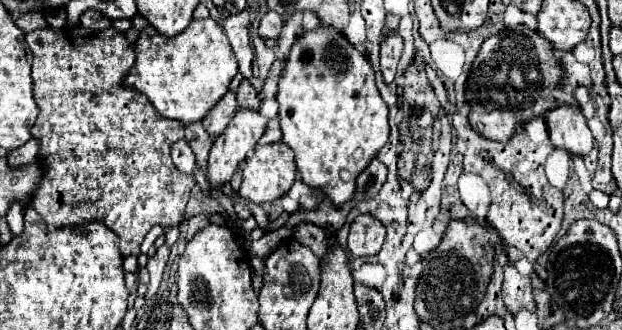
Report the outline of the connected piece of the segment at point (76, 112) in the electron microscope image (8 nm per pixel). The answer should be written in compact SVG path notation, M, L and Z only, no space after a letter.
M75 26L69 30L35 30L25 36L33 52L33 94L39 116L31 134L41 140L39 166L43 172L31 206L39 216L55 226L77 226L85 222L103 222L121 240L123 256L137 256L145 234L153 226L179 226L185 204L193 188L193 178L181 174L169 156L171 144L183 138L183 124L157 114L153 104L133 88L123 86L123 72L135 62L133 44L117 30L87 30Z

